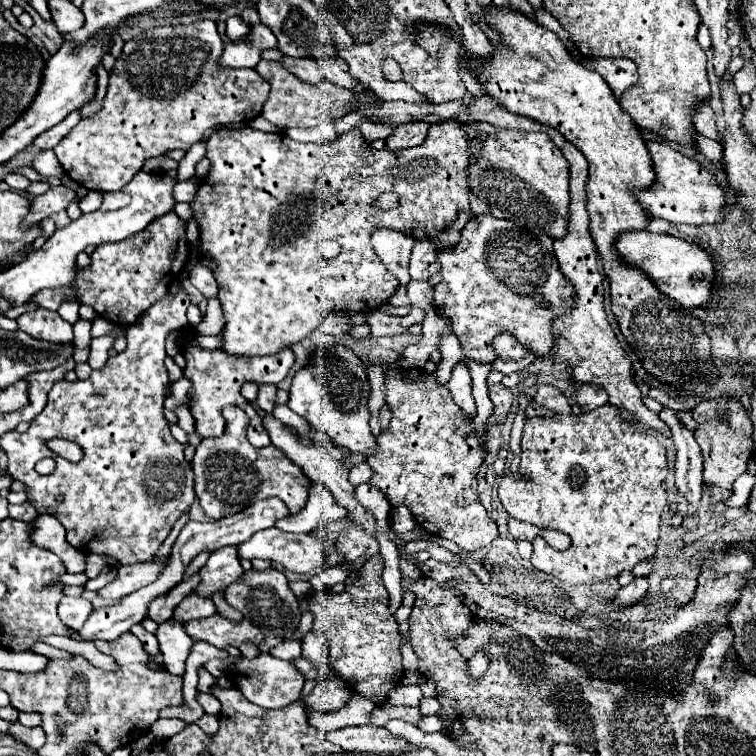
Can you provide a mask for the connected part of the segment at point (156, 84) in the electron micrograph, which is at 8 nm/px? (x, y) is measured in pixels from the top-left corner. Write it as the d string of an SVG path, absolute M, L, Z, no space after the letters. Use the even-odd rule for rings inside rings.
M198 21L190 25L166 25L148 29L124 43L122 59L110 71L110 85L100 113L82 119L56 147L54 153L66 175L78 185L94 191L118 191L134 173L138 173L146 159L164 155L170 149L188 151L200 141L204 131L222 123L248 123L260 115L262 105L270 93L270 83L258 71L220 71L216 61L222 55L222 39L214 21Z

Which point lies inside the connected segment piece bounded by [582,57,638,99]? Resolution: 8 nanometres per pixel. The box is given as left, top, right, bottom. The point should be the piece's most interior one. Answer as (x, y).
(620, 74)

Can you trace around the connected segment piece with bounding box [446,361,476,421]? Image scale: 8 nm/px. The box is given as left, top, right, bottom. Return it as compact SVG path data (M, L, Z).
M466 361L456 363L446 387L450 389L454 403L462 409L466 421L470 421L476 415L476 407L474 407L474 399L472 399L472 379L470 379Z

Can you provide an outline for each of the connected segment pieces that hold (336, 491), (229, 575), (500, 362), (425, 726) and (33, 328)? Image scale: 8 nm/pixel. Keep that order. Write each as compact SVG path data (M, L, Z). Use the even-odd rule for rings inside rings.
M272 413L262 415L262 425L264 425L264 429L268 431L268 435L270 435L270 439L272 439L272 445L278 447L280 451L284 451L284 455L286 455L294 465L298 465L298 467L300 467L300 469L302 469L312 481L326 485L326 487L330 489L330 493L334 495L334 499L338 501L338 505L342 505L342 507L348 509L348 515L350 515L352 521L360 523L362 529L366 529L370 535L376 533L376 521L374 521L374 517L372 517L364 507L360 507L360 503L354 499L354 487L352 487L352 483L348 481L348 469L344 469L344 465L342 465L344 459L350 459L352 465L364 461L364 459L366 459L364 453L358 453L358 455L352 453L352 455L346 457L346 455L342 455L336 447L328 447L328 445L322 447L322 445L302 443L302 441L300 441L294 433L290 433L290 431L288 431L278 419L274 419Z
M222 547L214 551L208 563L200 569L200 583L192 591L200 597L214 597L220 591L226 591L228 585L242 579L242 565L236 553L236 547Z
M526 355L522 361L512 361L512 359L496 359L492 361L492 371L500 371L504 375L510 375L514 371L524 371L532 361L535 361L535 355Z
M423 716L422 719L420 719L420 729L422 729L424 733L436 733L436 731L442 731L438 716Z
M38 309L34 313L24 313L18 317L20 329L26 331L28 335L52 343L68 343L74 337L72 323L64 321L58 311L50 313L48 309Z

